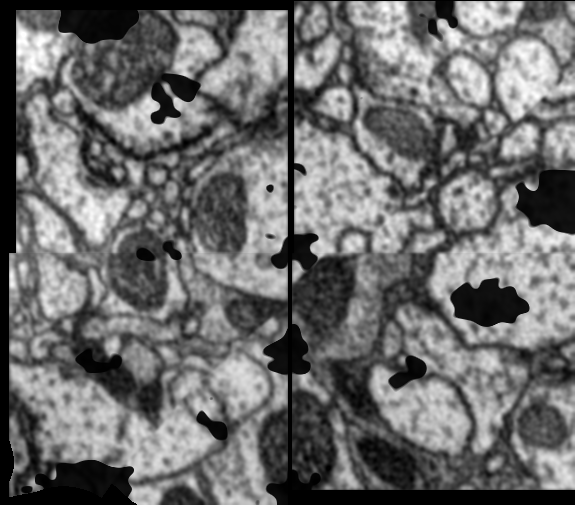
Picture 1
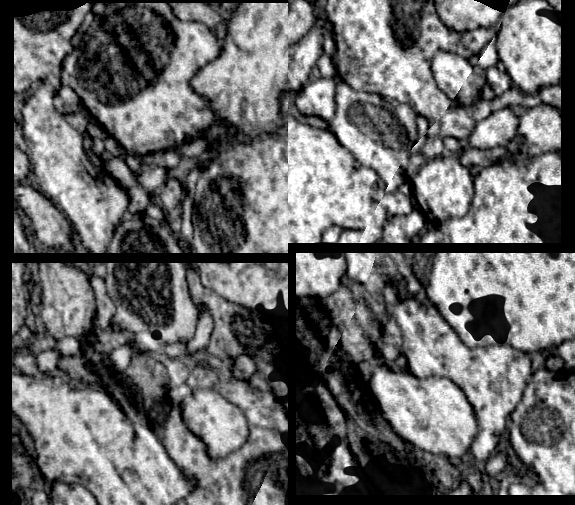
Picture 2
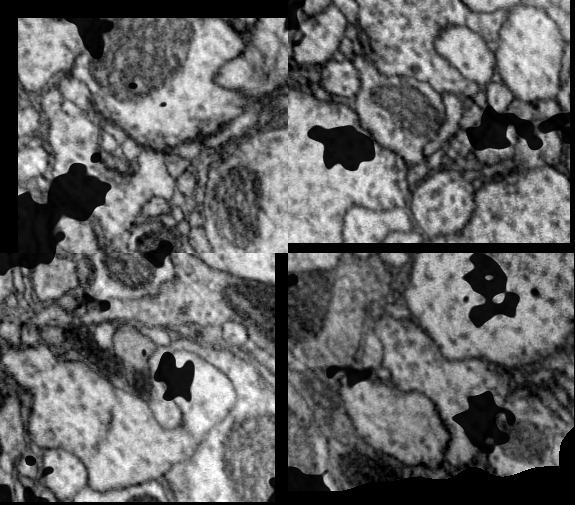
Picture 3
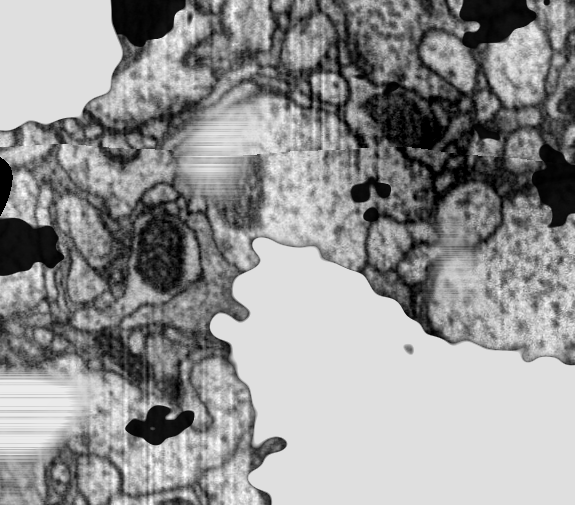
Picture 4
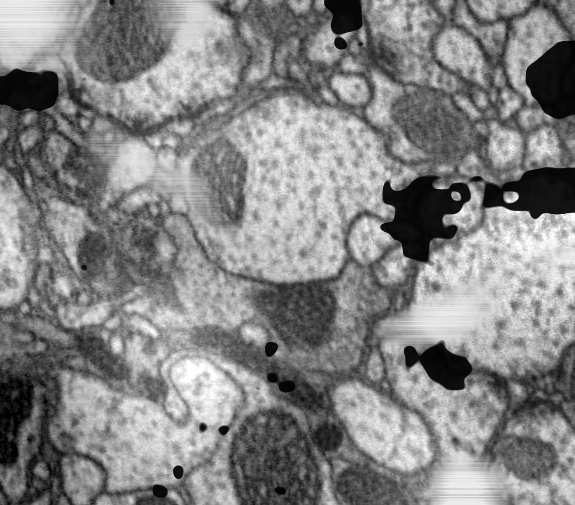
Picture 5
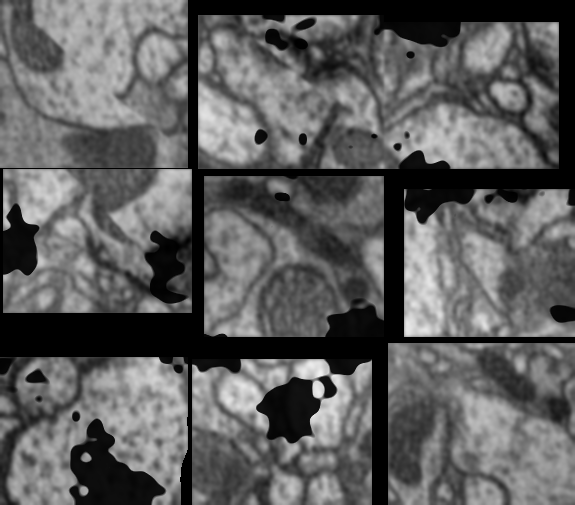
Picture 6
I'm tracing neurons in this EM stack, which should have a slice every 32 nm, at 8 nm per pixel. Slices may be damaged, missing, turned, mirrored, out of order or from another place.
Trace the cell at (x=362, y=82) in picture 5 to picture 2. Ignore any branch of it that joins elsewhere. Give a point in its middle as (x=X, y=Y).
(x=318, y=98)

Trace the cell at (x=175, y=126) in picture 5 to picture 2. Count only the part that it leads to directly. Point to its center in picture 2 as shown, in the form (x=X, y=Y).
(x=170, y=159)

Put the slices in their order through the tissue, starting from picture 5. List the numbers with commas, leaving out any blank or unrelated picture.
5, 6, 4, 3, 1, 2

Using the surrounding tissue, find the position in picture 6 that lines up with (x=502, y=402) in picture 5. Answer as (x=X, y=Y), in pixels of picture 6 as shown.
(x=300, y=65)

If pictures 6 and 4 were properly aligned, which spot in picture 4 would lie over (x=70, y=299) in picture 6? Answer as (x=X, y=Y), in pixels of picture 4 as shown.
(x=32, y=139)

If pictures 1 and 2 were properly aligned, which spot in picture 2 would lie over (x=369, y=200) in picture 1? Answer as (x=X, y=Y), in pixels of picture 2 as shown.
(x=352, y=194)

